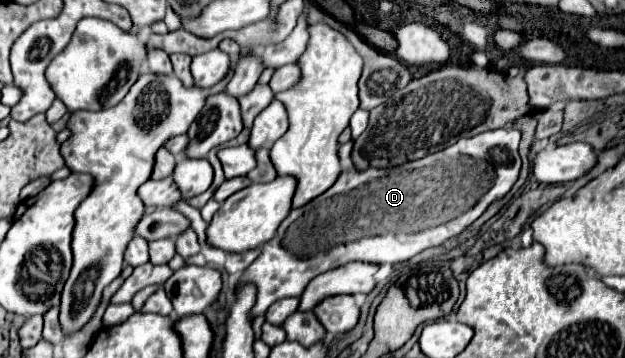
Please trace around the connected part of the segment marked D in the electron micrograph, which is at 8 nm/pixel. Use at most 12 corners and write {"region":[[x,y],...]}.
{"region":[[517,128],[345,170],[237,286],[257,318],[347,262],[461,234],[521,172]]}

